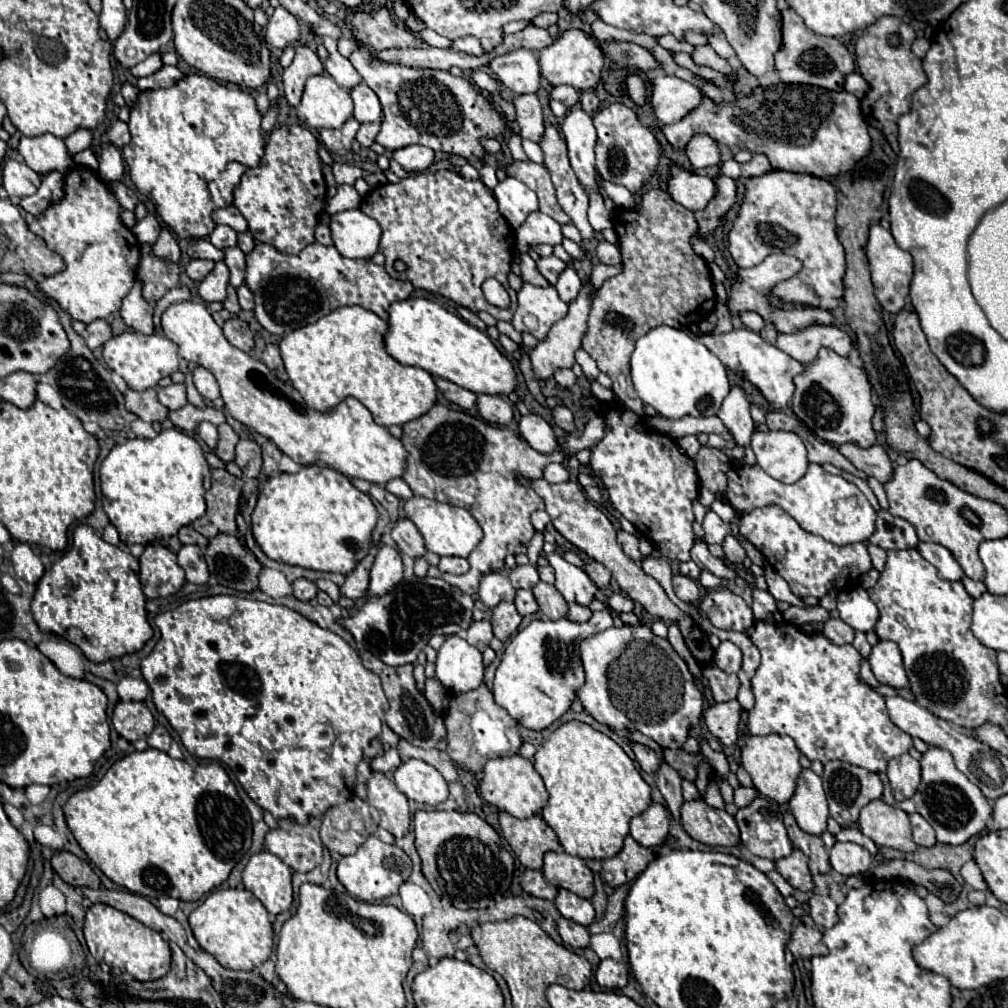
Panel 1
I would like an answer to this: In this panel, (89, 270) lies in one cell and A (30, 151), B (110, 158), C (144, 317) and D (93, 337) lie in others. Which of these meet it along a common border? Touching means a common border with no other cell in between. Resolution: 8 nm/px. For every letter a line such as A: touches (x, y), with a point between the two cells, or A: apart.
A: touches (69, 168)
B: touches (101, 178)
C: touches (125, 295)
D: touches (96, 319)

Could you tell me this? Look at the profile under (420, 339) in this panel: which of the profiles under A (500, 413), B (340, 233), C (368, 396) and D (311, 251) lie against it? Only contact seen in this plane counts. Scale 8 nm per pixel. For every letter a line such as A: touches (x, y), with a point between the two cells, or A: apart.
A: touches (492, 394)
B: apart
C: touches (398, 361)
D: touches (394, 301)

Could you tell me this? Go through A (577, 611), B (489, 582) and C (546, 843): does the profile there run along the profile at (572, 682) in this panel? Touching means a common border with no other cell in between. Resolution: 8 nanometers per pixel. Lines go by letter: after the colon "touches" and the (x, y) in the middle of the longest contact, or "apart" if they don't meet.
A: touches (578, 621)
B: apart
C: apart

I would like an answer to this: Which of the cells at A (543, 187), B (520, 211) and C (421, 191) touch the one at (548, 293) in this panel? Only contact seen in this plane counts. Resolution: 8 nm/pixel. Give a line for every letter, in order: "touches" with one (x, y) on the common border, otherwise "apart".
A: apart
B: apart
C: touches (516, 306)

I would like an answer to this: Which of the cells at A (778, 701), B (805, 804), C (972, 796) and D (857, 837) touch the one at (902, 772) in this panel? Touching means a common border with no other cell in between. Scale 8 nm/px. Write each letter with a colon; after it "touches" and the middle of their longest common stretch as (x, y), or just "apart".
A: touches (894, 757)
B: apart
C: touches (916, 789)
D: apart

